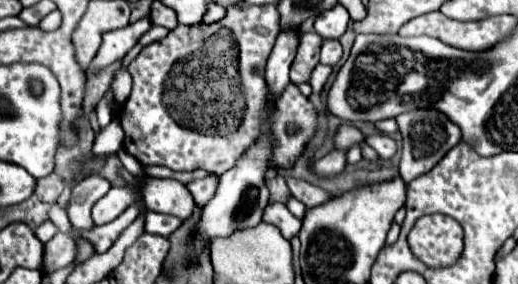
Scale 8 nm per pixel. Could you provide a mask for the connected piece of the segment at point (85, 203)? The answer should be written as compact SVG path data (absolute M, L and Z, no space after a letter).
M90 175L90 177L84 177L72 189L72 195L70 195L70 201L66 207L72 227L76 227L76 229L94 227L92 217L90 217L90 209L98 199L102 199L110 191L110 187L112 185L108 179L104 179L100 175Z

